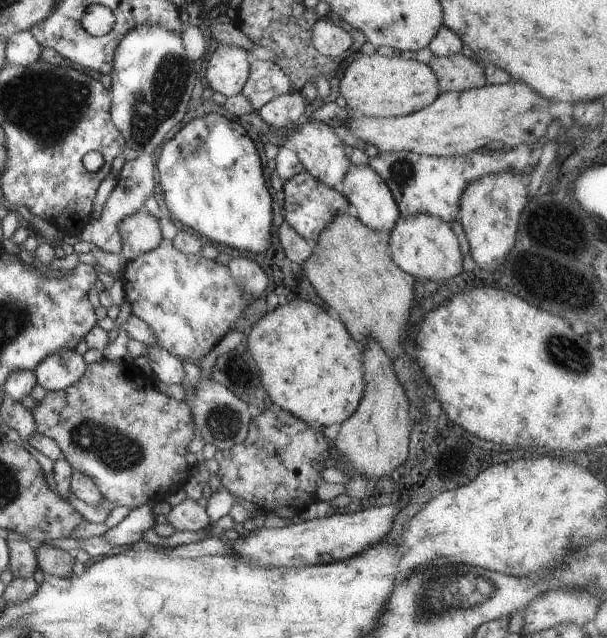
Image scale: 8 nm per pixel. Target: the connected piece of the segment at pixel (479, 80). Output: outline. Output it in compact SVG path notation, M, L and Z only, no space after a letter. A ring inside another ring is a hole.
M463 54L433 56L428 63L435 73L442 93L462 92L488 84L483 67Z

